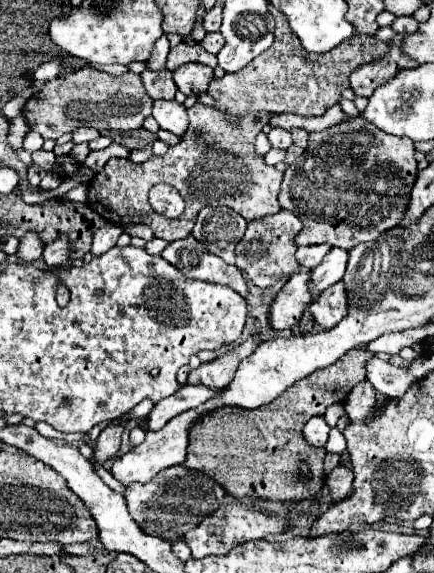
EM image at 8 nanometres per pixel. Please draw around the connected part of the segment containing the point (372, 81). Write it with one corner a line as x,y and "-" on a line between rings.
396,33
394,39
388,43
388,51
384,57
360,65
350,75
350,85
356,95
370,97
380,83
384,83
386,79
392,79
400,69
418,65
410,55
402,51
402,41
404,41
404,35

